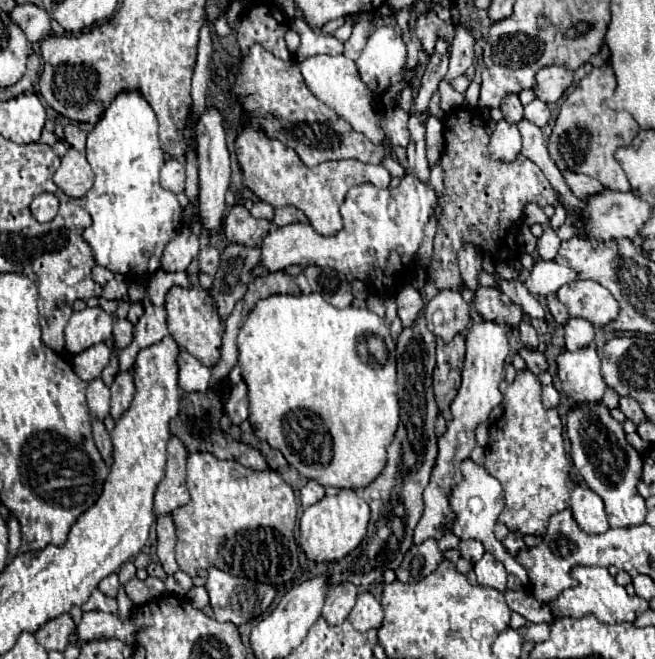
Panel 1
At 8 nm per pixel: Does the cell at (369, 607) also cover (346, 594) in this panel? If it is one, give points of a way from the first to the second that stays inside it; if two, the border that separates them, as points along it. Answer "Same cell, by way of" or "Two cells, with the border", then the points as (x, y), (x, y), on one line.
Two cells, with the border (347, 620), (350, 611), (352, 610), (352, 607), (354, 607), (354, 605), (356, 604), (359, 592), (361, 590)

